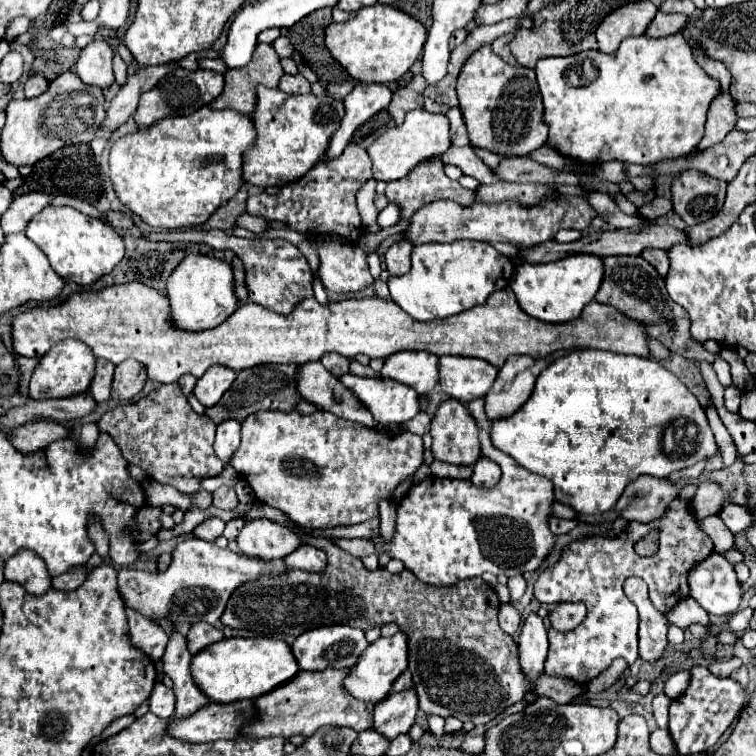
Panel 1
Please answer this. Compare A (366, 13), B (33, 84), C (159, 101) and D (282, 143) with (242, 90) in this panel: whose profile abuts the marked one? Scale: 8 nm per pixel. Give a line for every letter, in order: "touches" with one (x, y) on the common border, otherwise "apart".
A: apart
B: apart
C: touches (221, 92)
D: touches (256, 93)

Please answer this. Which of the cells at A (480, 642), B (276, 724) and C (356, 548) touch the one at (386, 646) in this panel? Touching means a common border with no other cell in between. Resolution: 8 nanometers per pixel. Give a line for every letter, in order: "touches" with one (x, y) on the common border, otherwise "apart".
A: touches (407, 646)
B: touches (349, 692)
C: apart

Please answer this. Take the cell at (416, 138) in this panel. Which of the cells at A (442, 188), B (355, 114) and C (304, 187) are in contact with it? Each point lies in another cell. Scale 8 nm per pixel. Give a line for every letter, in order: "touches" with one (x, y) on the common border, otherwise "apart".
A: touches (413, 168)
B: apart
C: touches (370, 160)

